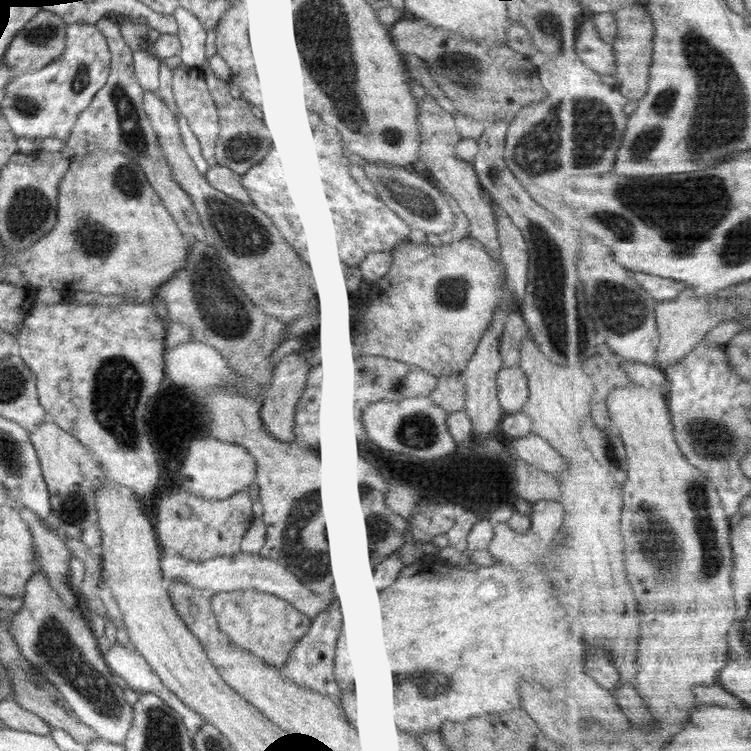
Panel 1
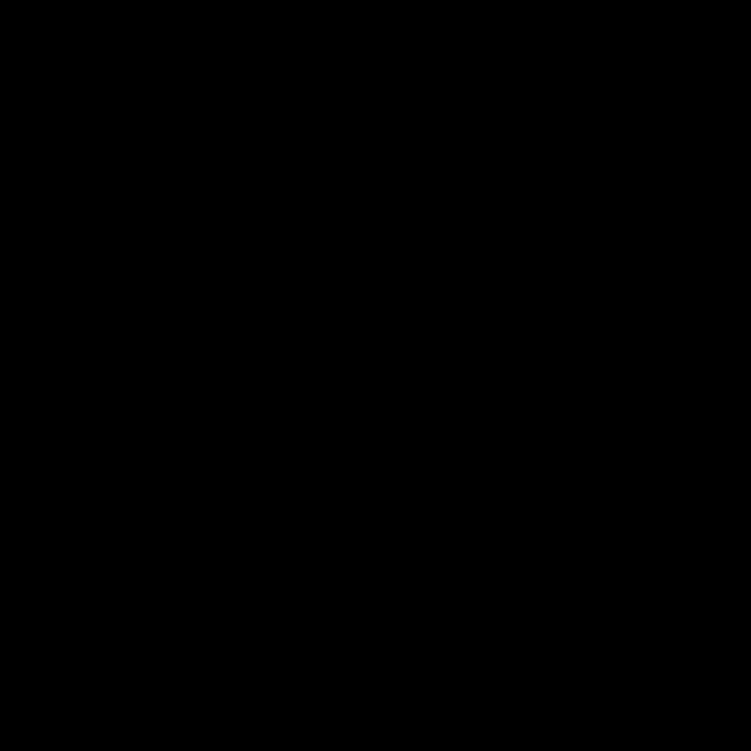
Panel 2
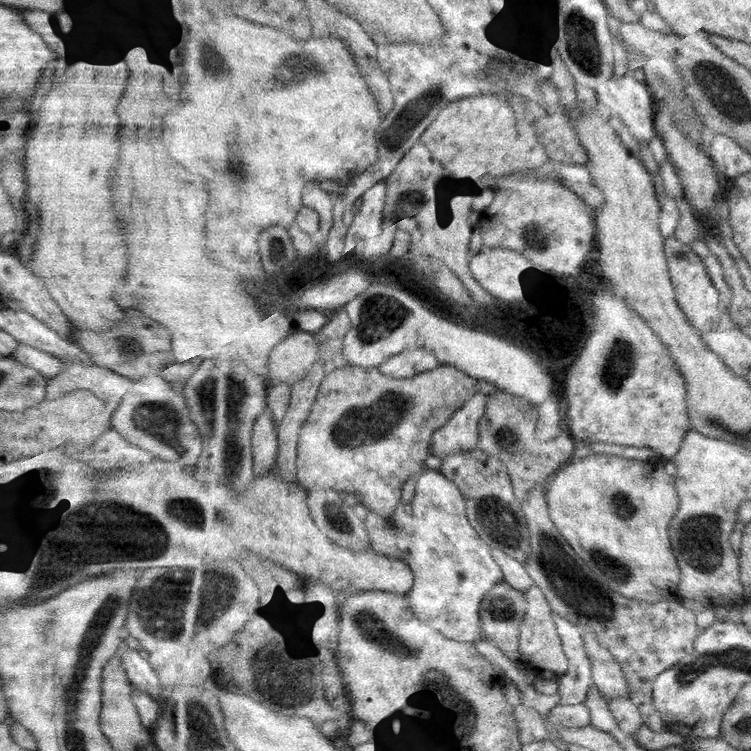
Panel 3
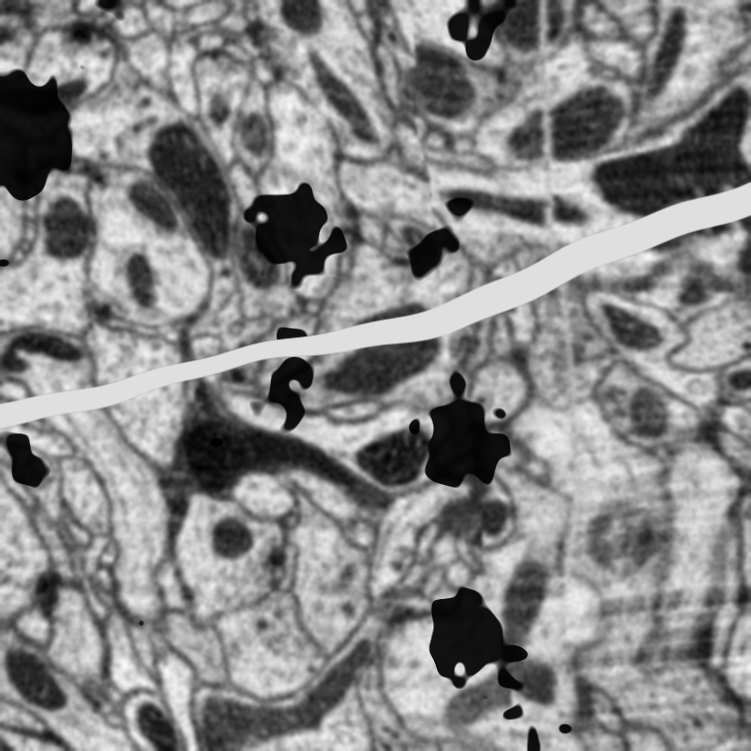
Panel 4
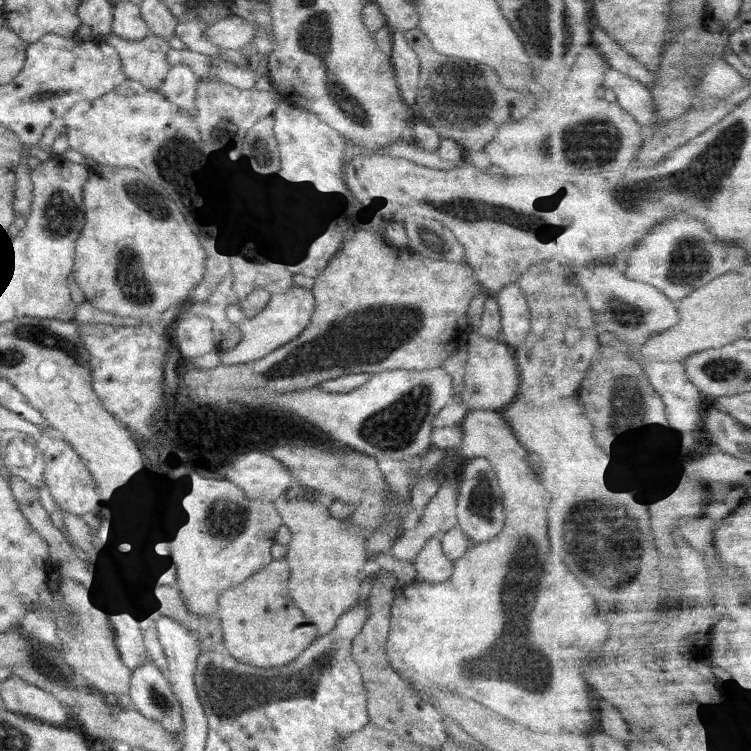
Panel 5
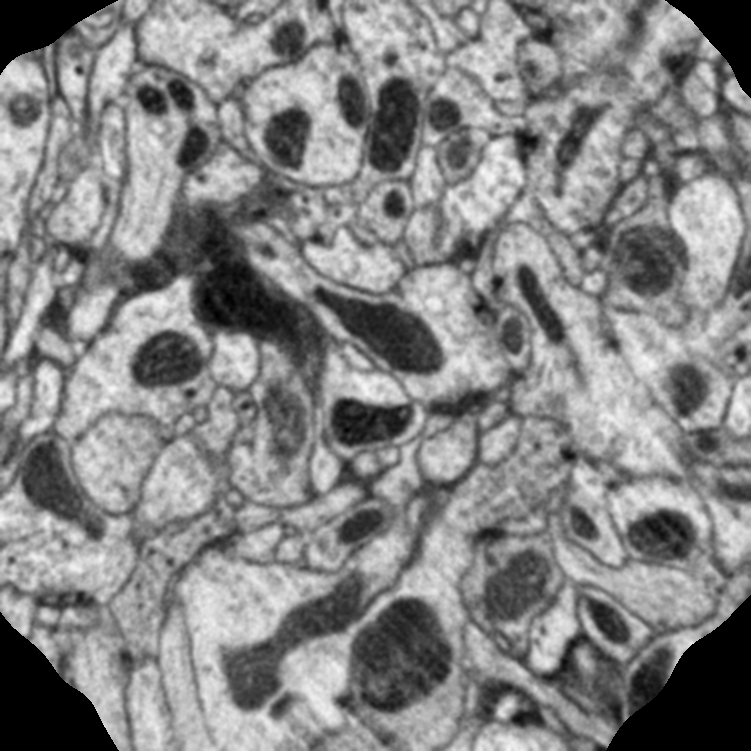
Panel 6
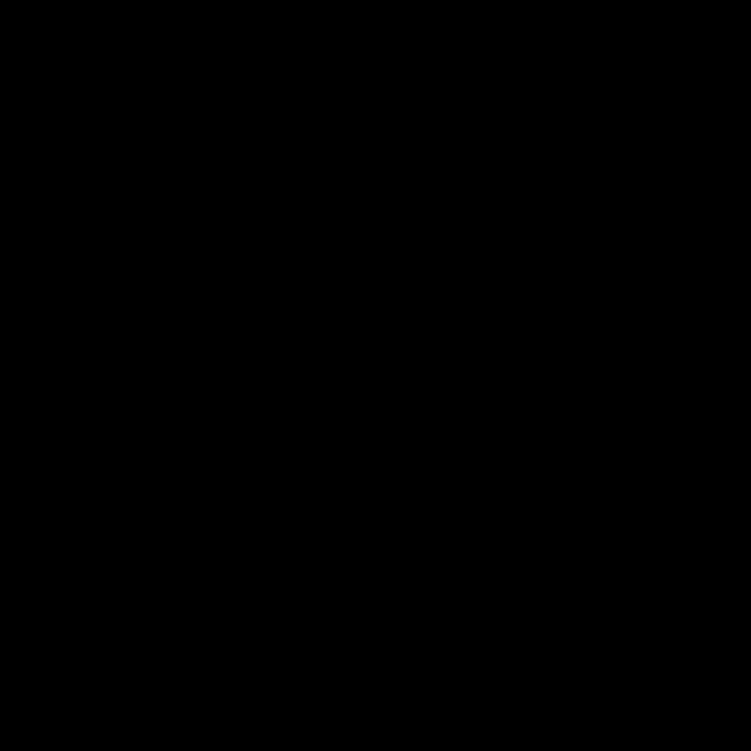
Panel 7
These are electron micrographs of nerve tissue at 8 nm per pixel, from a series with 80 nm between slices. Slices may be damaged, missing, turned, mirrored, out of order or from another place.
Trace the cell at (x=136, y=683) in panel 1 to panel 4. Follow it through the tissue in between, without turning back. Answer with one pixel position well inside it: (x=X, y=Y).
(x=124, y=671)

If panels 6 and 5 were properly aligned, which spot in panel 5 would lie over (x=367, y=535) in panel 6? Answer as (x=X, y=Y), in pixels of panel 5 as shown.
(x=497, y=484)

